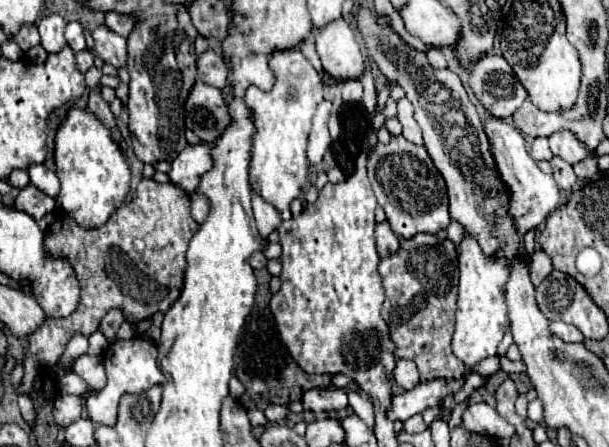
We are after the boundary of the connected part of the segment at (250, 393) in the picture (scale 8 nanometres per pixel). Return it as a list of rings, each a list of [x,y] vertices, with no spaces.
[[[259,269],[255,271],[255,277],[257,277],[255,305],[245,321],[245,327],[235,351],[235,375],[245,385],[245,393],[241,395],[239,403],[245,409],[265,409],[269,403],[287,405],[289,401],[299,401],[307,389],[329,387],[331,383],[329,375],[309,375],[303,369],[299,369],[299,365],[291,359],[291,355],[287,353],[285,345],[279,339],[273,315],[269,311],[271,275],[267,269]]]

